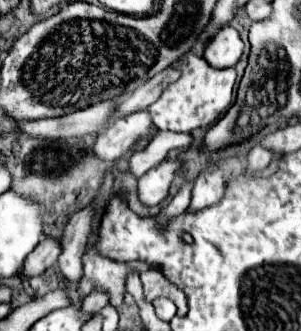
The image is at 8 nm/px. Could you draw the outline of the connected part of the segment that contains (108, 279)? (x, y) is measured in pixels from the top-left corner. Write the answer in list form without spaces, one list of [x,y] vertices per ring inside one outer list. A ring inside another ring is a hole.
[[[88,249],[82,255],[84,263],[84,277],[92,283],[94,291],[102,291],[108,295],[108,303],[112,307],[120,307],[124,293],[126,293],[126,277],[130,271],[144,273],[152,269],[146,261],[130,261],[130,263],[116,263],[112,259],[100,257],[94,249]]]

